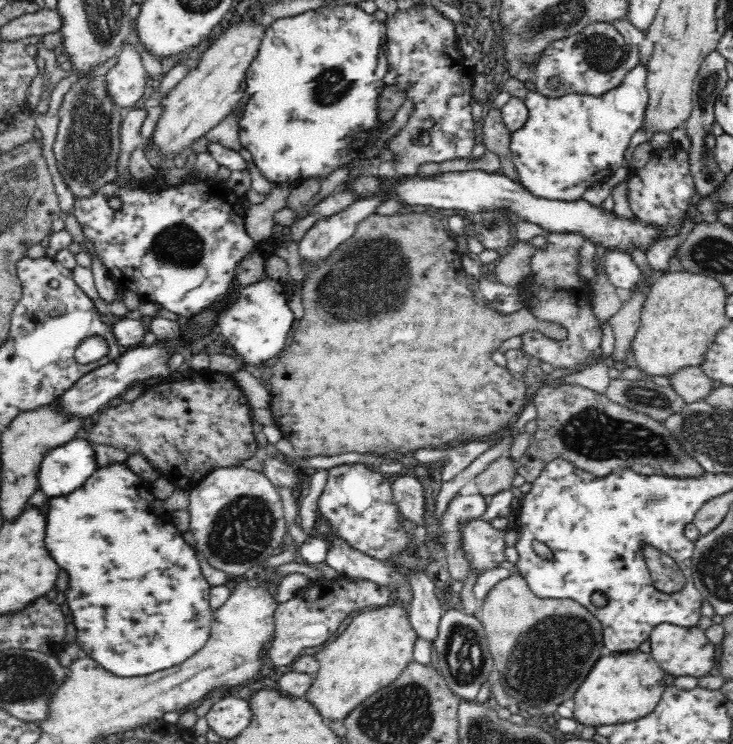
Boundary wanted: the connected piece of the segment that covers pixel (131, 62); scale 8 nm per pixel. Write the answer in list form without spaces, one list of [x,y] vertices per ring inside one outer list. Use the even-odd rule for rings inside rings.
[[[124,43],[120,47],[120,54],[118,54],[116,60],[116,66],[114,66],[105,76],[105,81],[107,82],[106,92],[115,105],[118,105],[124,111],[127,111],[144,96],[144,88],[146,88],[146,83],[148,83],[148,77],[142,59],[140,59],[140,55],[136,52],[134,44]]]

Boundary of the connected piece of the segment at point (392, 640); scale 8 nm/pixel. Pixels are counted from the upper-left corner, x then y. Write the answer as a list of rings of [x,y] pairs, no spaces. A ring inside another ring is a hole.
[[[403,604],[361,611],[343,633],[314,654],[319,662],[319,669],[304,700],[310,700],[318,708],[322,718],[346,718],[351,710],[370,696],[394,683],[404,668],[414,661],[416,638],[418,633],[412,629],[408,611]]]

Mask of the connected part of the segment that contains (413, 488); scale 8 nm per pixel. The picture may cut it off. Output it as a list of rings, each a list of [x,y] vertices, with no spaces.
[[[405,472],[392,478],[394,499],[401,514],[418,526],[424,522],[424,490],[417,478],[417,472]]]

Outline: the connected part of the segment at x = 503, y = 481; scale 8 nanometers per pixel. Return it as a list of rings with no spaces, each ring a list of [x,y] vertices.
[[[504,455],[490,463],[476,476],[476,487],[481,496],[494,496],[506,490],[510,491],[516,475],[517,463]]]

